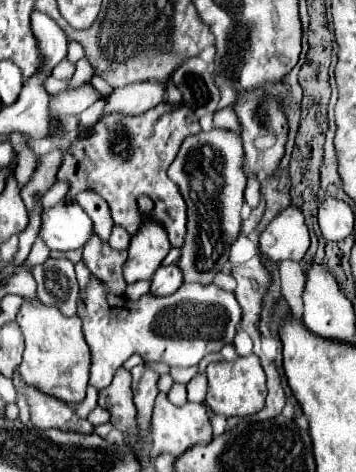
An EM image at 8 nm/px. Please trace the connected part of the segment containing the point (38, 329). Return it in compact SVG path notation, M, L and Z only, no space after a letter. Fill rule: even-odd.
M39 300L25 302L17 314L17 324L25 336L23 362L19 366L21 378L39 386L43 394L51 394L69 406L79 404L85 398L89 384L89 346L81 332L81 322L77 316L67 318L57 308L47 308Z

